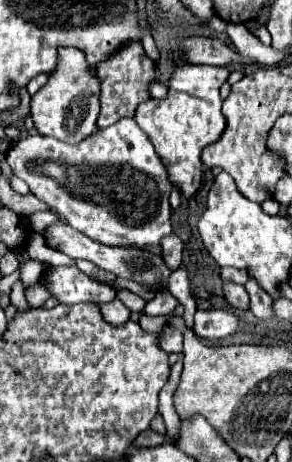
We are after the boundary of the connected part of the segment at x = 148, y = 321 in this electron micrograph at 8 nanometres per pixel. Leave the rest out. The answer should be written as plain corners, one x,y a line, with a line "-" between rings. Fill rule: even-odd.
141,312
141,318
139,318
139,324
143,330
149,330
149,332
157,332
161,330
165,324
167,324
167,318
153,318
153,316
147,316
145,312

